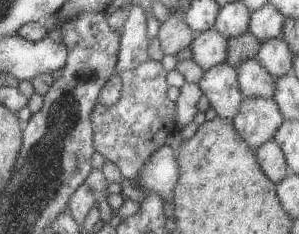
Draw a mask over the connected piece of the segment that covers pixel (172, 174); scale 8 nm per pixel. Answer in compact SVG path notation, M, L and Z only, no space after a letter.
M169 145L160 146L142 166L138 180L132 184L141 190L154 190L160 196L173 192L178 181L175 151Z

